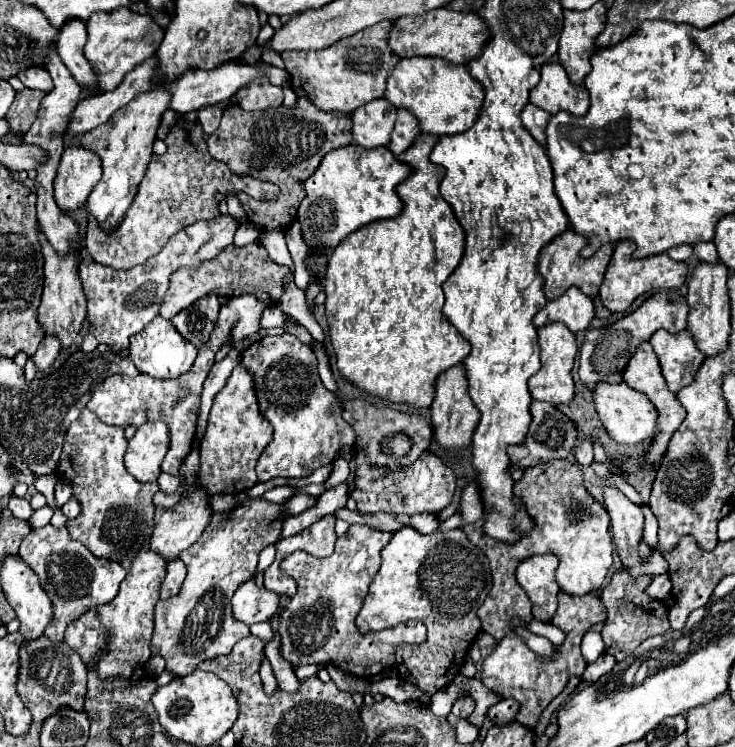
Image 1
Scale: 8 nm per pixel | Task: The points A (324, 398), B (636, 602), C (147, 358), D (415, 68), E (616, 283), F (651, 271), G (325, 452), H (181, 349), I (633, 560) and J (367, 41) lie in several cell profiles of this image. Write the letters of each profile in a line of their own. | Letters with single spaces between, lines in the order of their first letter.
A G
B
C H
D
E F
I
J

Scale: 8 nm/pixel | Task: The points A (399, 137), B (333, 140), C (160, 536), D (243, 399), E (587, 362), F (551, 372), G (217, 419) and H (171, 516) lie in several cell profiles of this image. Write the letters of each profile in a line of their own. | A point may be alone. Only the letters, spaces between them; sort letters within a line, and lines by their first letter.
A
B
C H
D G
E
F

